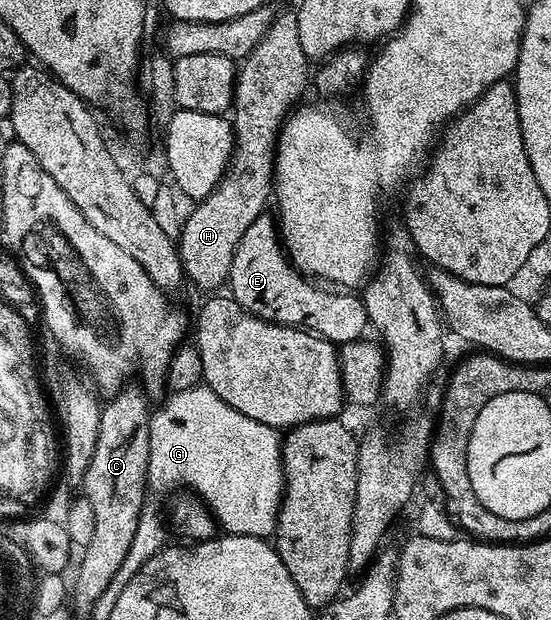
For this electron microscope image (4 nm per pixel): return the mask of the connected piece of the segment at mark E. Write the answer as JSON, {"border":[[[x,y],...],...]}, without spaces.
{"border":[[[265,214],[254,218],[254,222],[250,222],[250,227],[246,229],[246,234],[242,234],[238,250],[234,250],[234,262],[230,266],[227,283],[232,299],[237,300],[250,314],[268,320],[271,324],[303,328],[317,336],[323,336],[337,346],[361,339],[367,333],[364,331],[369,331],[370,328],[363,299],[348,290],[333,290],[331,287],[321,286],[315,279],[297,270],[288,259],[288,253],[284,251],[277,221],[273,217],[271,220],[270,216]]]}

